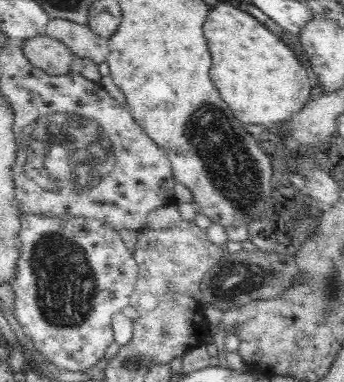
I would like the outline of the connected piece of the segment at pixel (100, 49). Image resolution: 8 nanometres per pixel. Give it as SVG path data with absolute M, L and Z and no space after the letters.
M51 19L49 25L45 25L43 35L65 43L79 59L93 59L99 65L109 57L109 47L107 47L109 39L97 35L89 25Z

